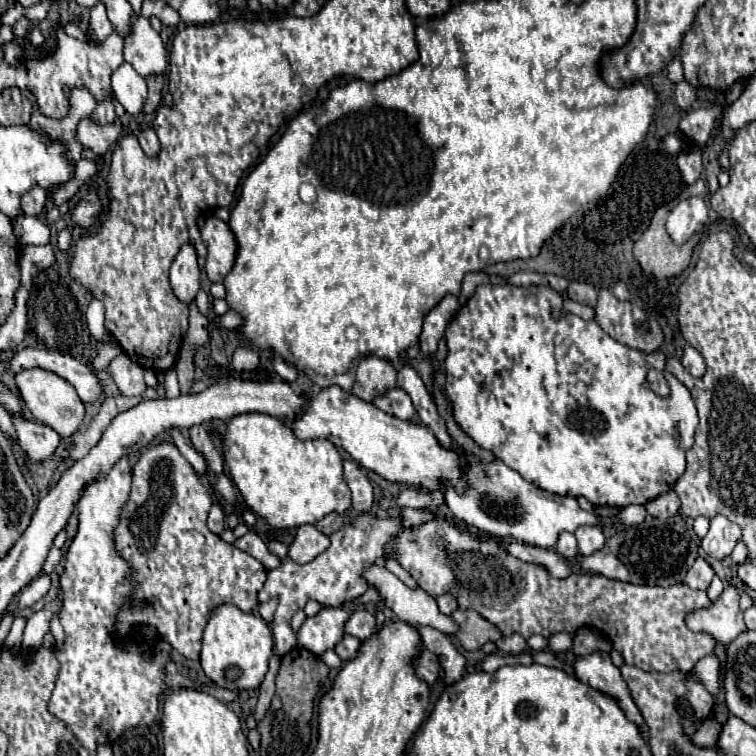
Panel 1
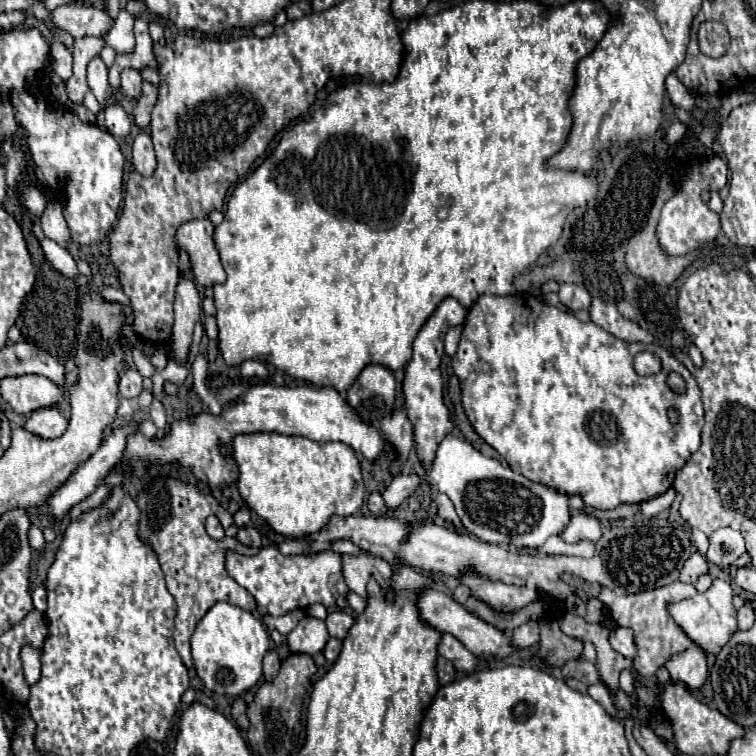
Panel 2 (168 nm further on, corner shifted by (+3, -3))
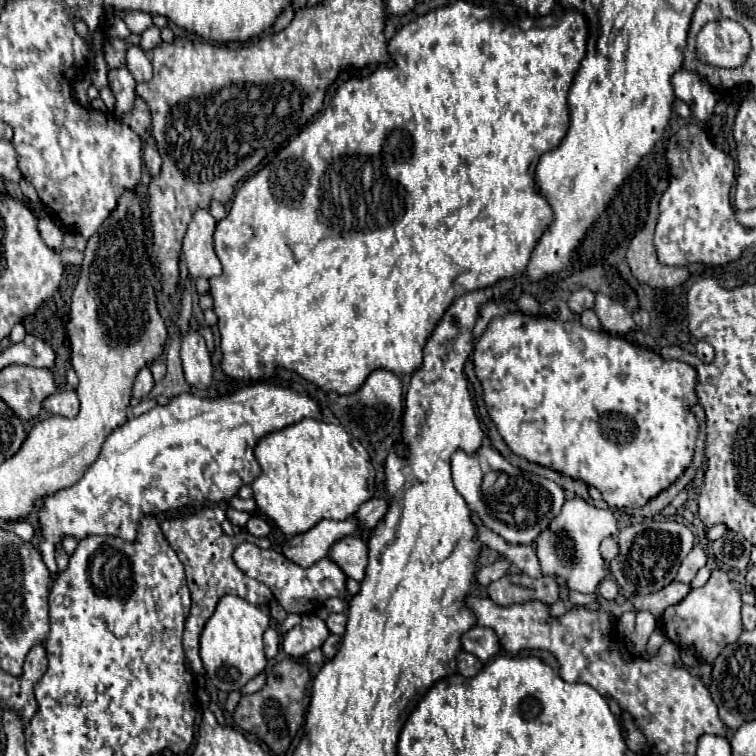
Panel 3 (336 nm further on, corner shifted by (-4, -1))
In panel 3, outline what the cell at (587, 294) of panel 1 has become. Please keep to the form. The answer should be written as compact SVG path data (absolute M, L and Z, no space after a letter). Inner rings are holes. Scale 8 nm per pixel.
M578 288L576 292L570 294L568 306L570 306L570 310L572 310L574 314L580 314L582 310L592 308L592 306L594 306L594 292L588 290L588 288Z

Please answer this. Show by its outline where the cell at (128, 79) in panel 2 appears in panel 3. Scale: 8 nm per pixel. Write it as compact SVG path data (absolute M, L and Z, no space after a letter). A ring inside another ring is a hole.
M130 46L126 52L126 60L126 66L136 82L148 82L152 78L152 64L140 46Z

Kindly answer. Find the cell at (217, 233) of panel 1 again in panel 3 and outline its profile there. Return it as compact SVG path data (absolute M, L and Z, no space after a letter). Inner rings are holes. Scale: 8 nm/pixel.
M198 210L192 218L192 222L188 224L188 230L184 234L182 240L182 254L188 266L188 272L192 278L212 278L212 276L220 276L222 274L222 264L214 252L214 228L216 228L216 220L210 216L210 212L206 210Z

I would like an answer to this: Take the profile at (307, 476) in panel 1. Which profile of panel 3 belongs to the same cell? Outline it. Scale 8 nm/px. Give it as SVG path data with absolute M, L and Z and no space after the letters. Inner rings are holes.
M304 418L298 424L286 426L260 438L254 448L254 456L262 468L262 474L250 484L254 490L256 506L266 516L270 516L288 536L308 532L320 520L346 520L374 496L374 468L370 464L368 452L358 446L340 424Z

